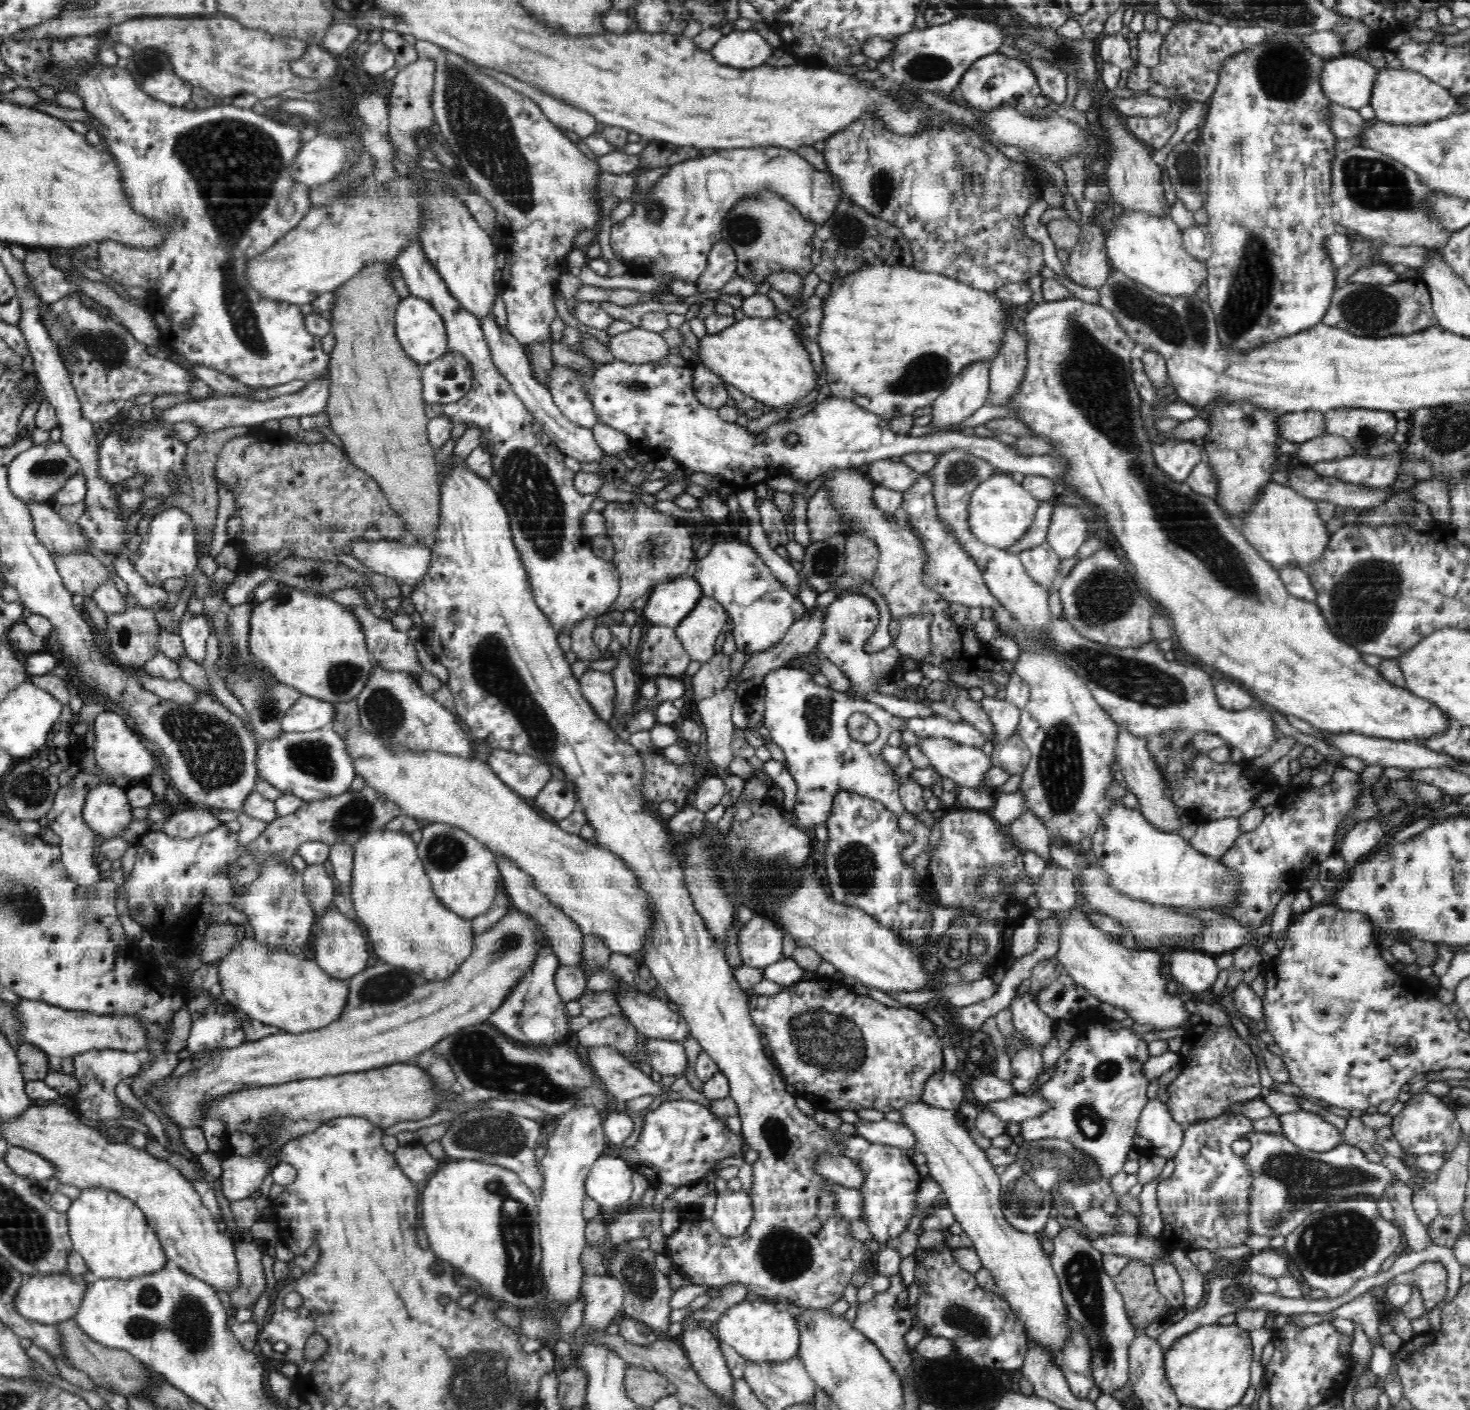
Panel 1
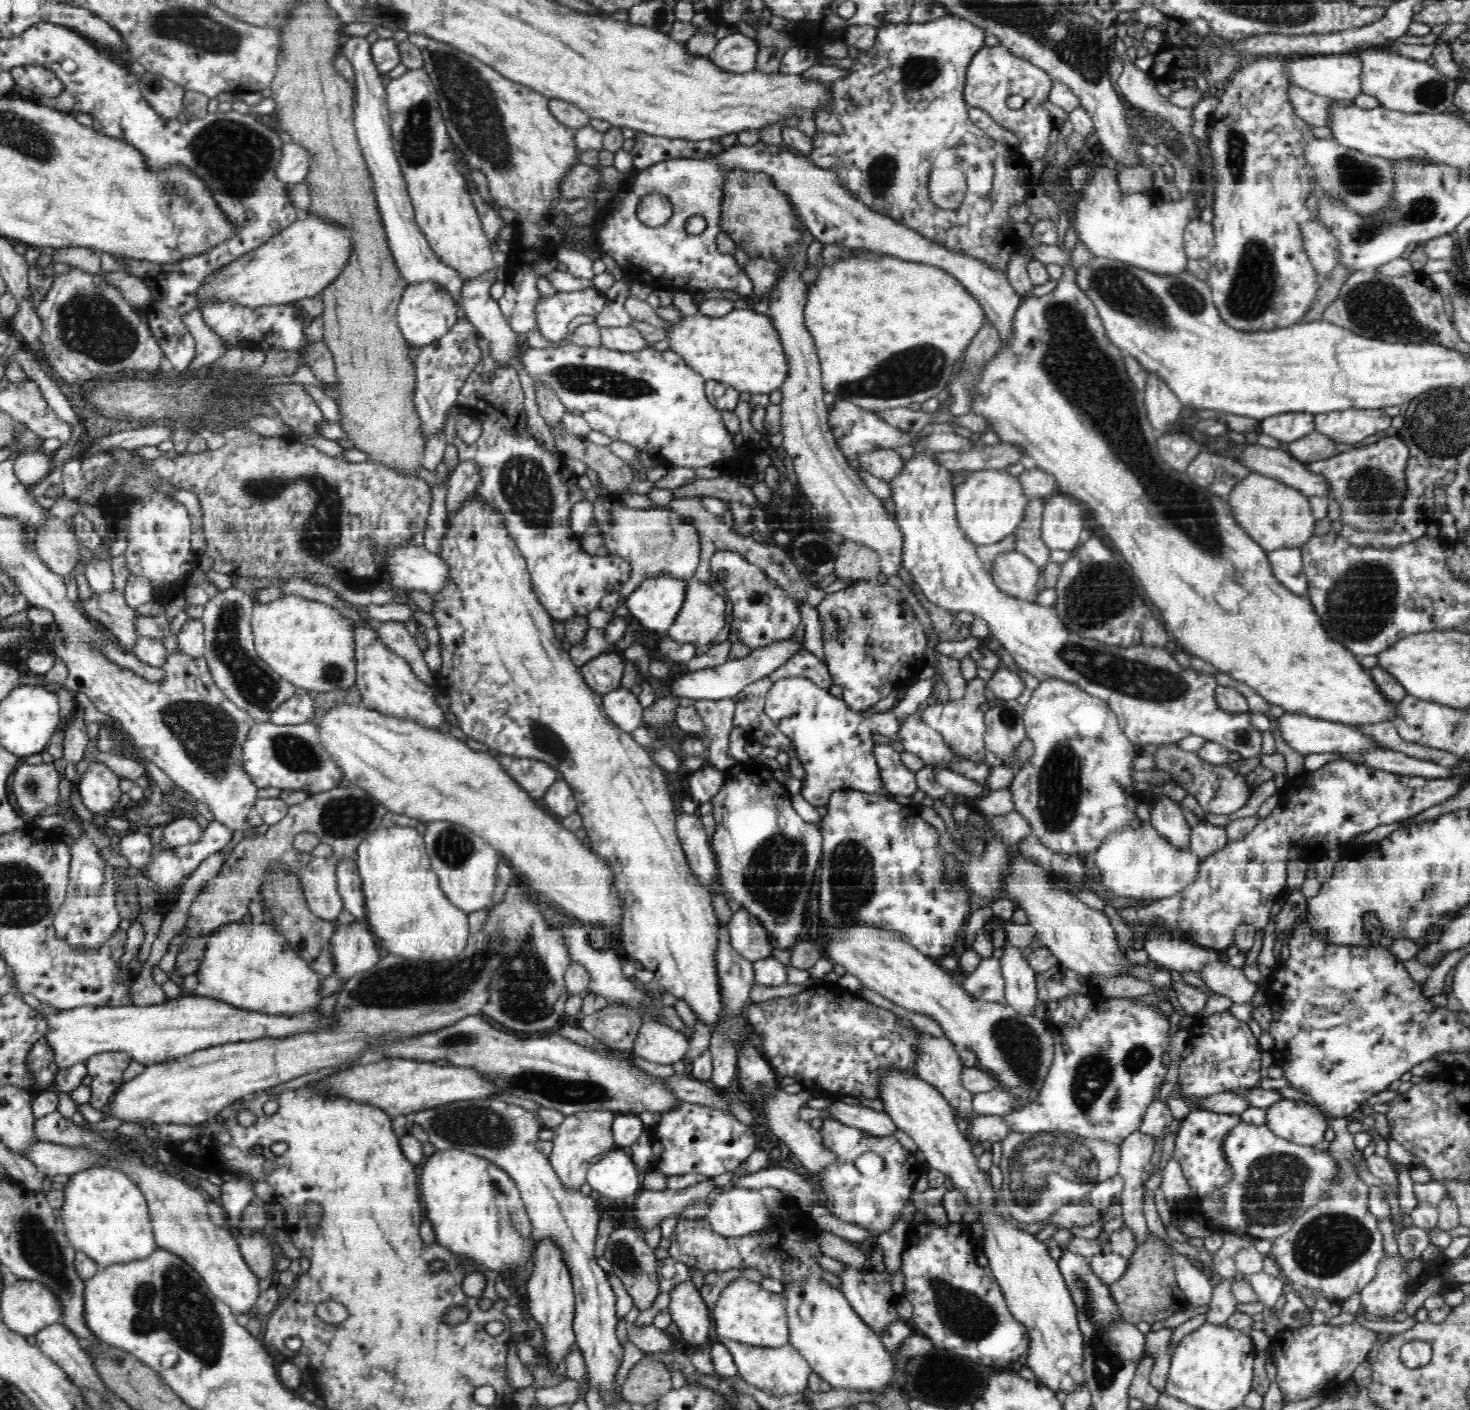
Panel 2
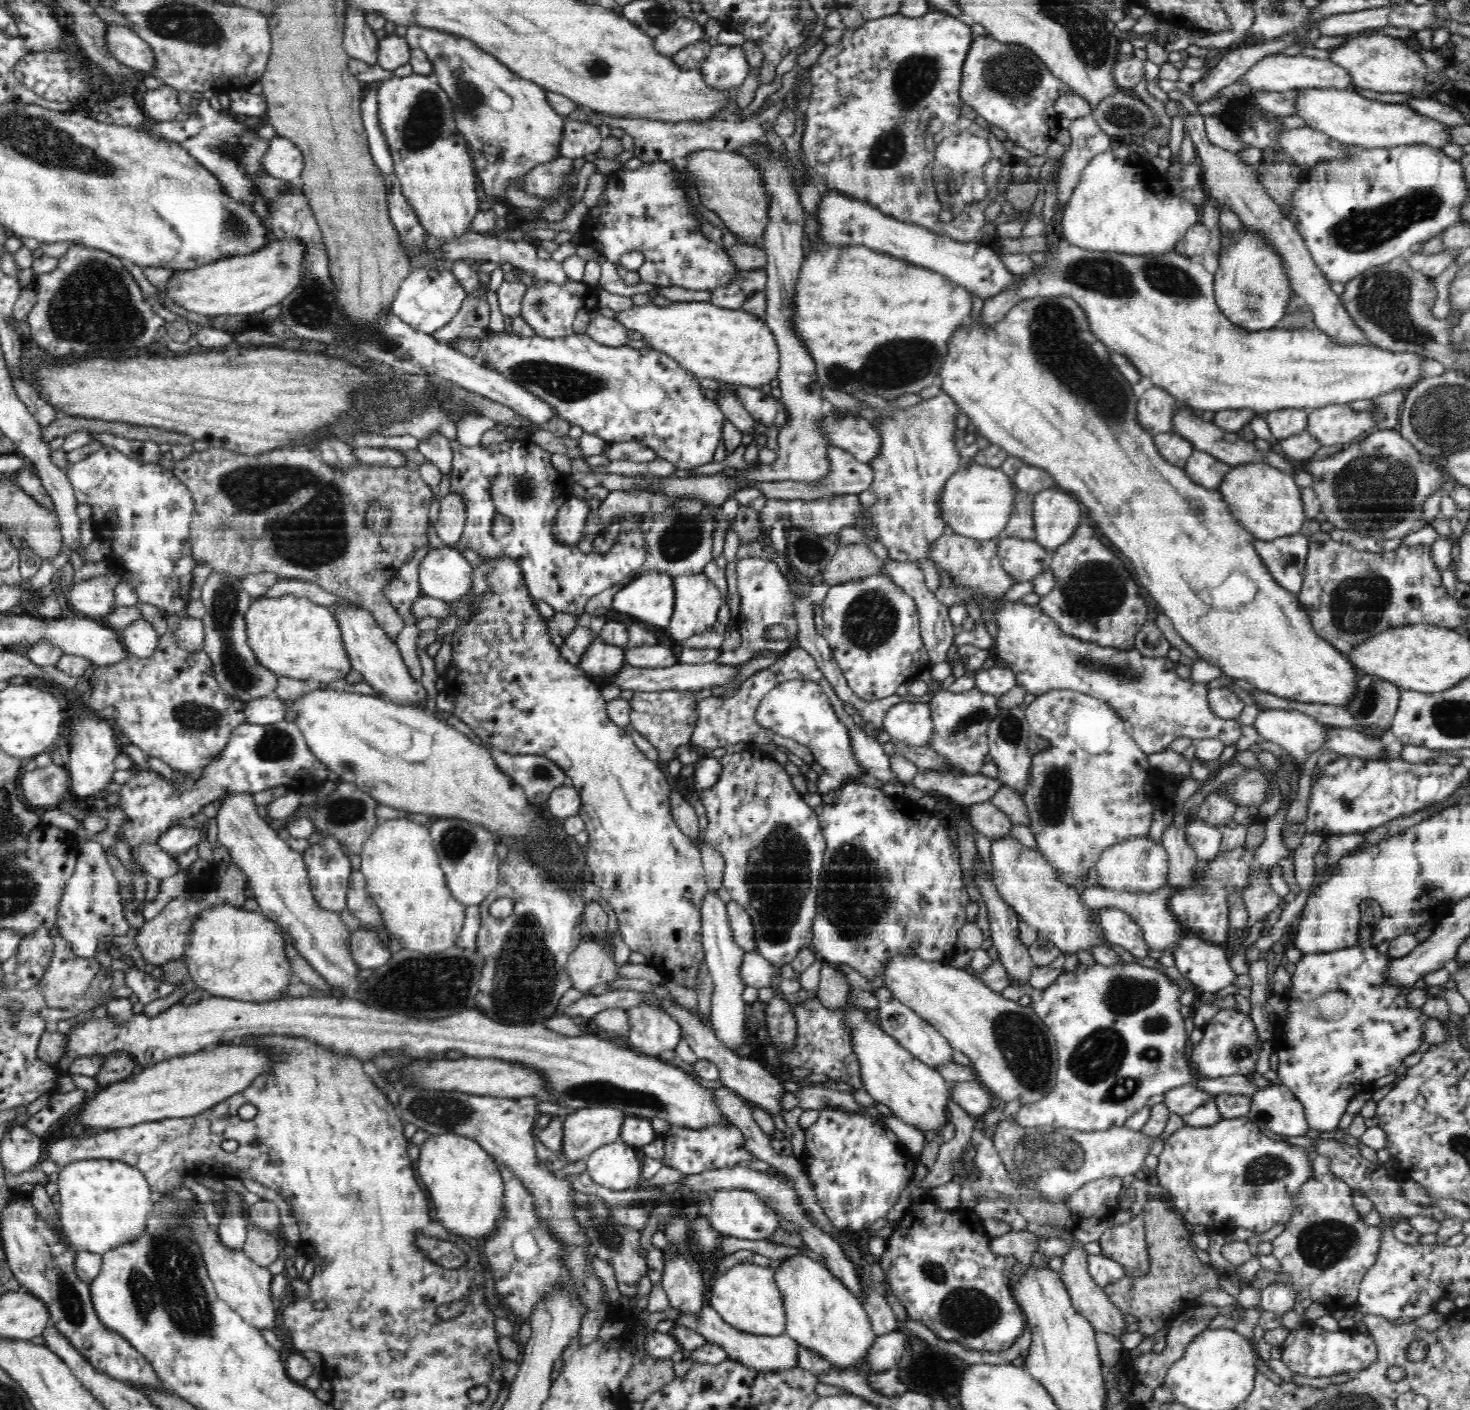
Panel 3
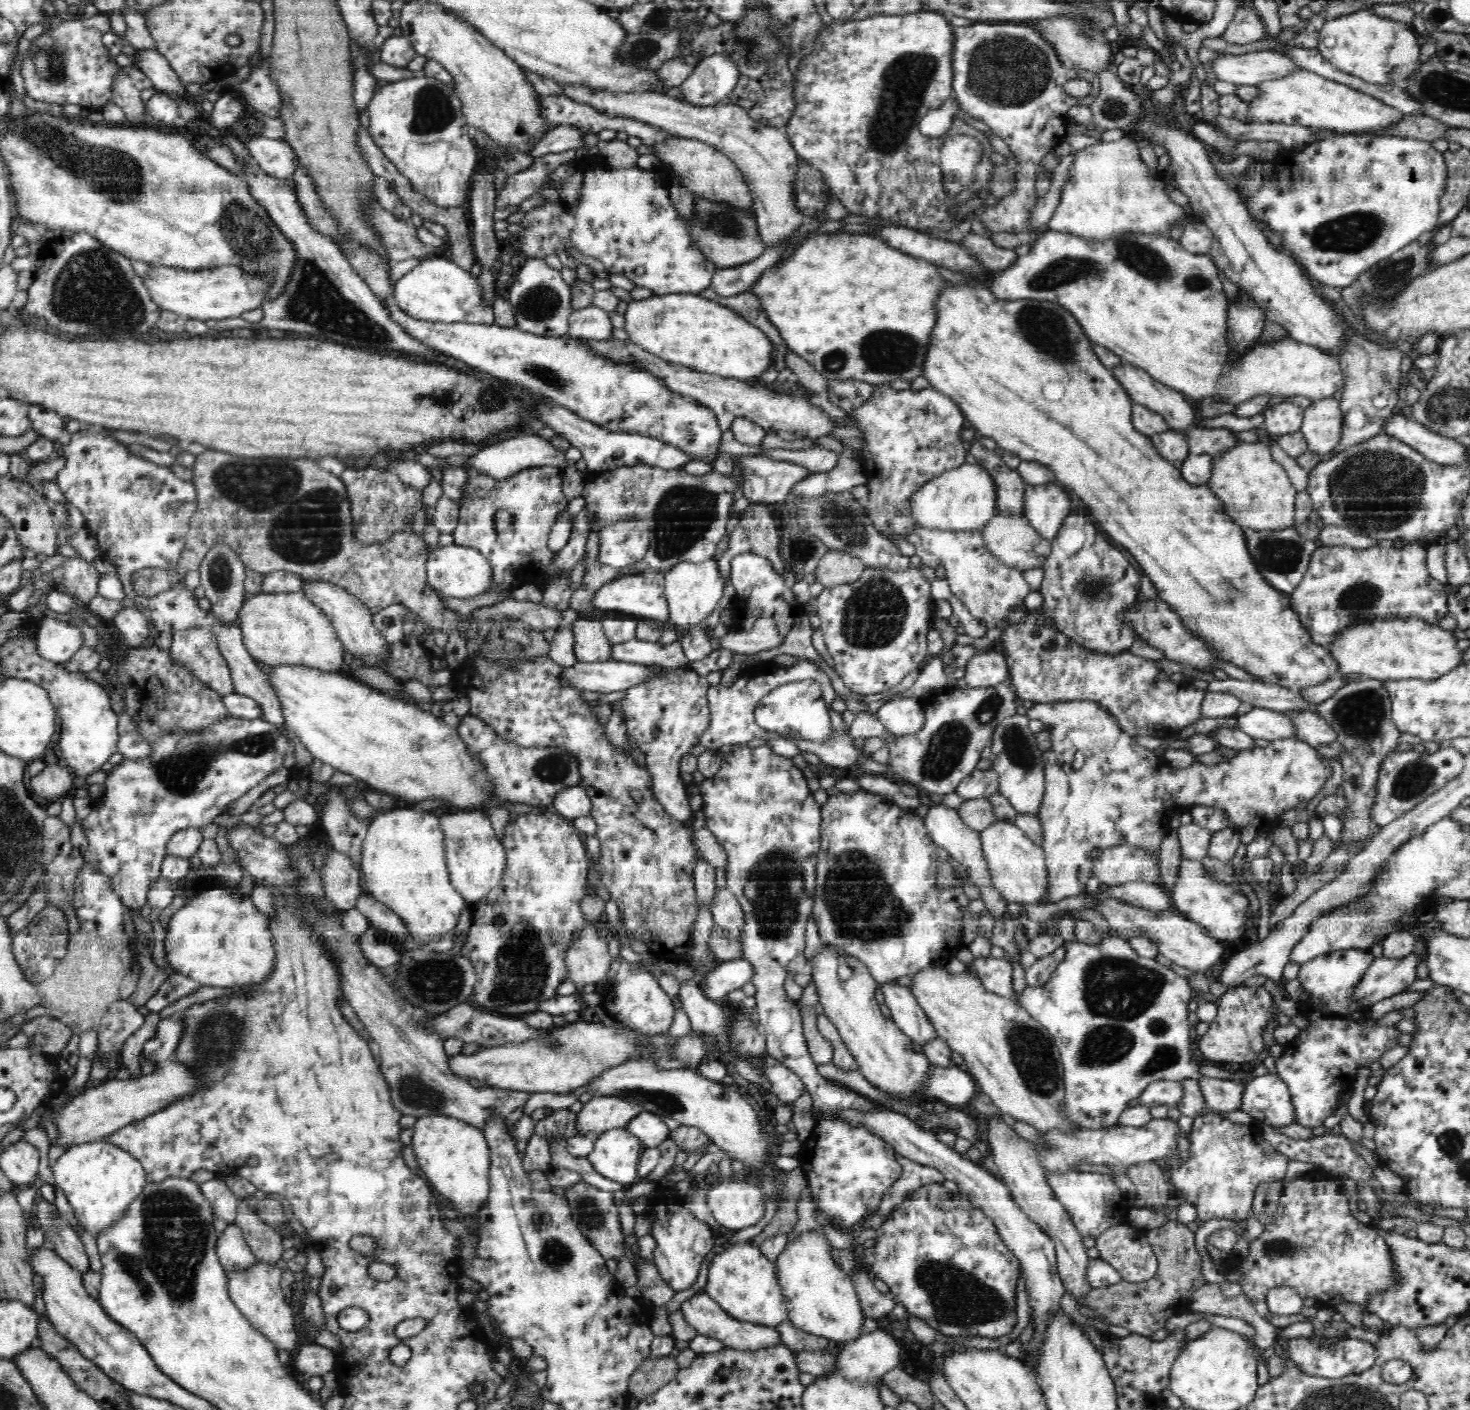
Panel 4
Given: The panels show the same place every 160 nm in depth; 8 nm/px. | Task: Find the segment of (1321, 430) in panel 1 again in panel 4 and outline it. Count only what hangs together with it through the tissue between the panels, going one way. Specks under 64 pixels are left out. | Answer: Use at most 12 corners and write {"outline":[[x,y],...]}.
{"outline":[[1280,402],[1264,410],[1275,439],[1301,430],[1304,408]]}

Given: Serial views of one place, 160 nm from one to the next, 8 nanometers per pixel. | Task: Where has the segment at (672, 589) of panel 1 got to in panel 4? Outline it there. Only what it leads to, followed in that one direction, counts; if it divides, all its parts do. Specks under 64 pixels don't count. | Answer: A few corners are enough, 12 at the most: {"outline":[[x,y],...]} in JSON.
{"outline":[[665,573],[604,581],[595,608],[668,622]]}

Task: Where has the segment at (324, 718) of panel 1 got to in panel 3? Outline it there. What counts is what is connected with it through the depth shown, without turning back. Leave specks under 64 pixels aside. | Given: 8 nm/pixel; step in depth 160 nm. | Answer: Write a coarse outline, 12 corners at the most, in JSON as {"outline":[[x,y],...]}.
{"outline":[[275,695],[246,701],[246,722],[284,720],[288,705]]}

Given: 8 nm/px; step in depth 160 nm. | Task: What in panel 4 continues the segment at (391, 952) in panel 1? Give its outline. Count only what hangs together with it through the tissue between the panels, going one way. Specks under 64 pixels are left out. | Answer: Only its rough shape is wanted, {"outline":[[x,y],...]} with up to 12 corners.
{"outline":[[380,812],[365,893],[425,947],[468,906],[450,881],[440,814]]}

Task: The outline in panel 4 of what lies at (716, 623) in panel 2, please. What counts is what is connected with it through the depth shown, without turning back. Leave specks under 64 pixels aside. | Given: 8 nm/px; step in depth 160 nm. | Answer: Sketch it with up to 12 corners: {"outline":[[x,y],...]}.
{"outline":[[716,558],[665,571],[668,624],[678,635],[722,598]]}

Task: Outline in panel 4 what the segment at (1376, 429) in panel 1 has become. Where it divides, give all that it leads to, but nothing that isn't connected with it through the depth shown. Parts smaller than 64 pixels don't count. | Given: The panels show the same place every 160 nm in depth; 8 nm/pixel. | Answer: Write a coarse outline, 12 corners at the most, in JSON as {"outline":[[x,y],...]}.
{"outline":[[1316,400],[1300,432],[1311,454],[1332,452],[1343,434],[1338,400]]}

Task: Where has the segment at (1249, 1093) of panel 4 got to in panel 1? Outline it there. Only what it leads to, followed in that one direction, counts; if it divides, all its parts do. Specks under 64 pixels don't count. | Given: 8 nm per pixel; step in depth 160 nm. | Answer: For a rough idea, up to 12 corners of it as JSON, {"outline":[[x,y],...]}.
{"outline":[[1296,1110],[1278,1118],[1301,1149],[1326,1152],[1342,1131],[1318,1114]]}

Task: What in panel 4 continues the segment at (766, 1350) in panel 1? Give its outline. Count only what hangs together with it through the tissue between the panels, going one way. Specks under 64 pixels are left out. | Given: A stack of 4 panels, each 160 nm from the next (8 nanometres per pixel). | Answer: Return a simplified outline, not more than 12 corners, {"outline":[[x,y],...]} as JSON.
{"outline":[[748,1242],[714,1258],[704,1292],[740,1321],[789,1321],[775,1263]]}

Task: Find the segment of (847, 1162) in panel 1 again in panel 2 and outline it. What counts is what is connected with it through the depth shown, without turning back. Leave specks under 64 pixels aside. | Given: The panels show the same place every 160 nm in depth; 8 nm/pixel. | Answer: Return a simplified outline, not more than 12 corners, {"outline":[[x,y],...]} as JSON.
{"outline":[[779,1087],[763,1113],[768,1129],[805,1172],[818,1174],[835,1156],[819,1130],[801,1120],[811,1097]]}

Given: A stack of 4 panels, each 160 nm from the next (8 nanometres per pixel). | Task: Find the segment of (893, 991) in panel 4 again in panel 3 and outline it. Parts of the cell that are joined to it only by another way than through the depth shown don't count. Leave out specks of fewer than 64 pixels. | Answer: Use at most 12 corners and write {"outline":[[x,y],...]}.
{"outline":[[876,988],[880,1025],[934,1069],[953,1062],[938,1029]]}

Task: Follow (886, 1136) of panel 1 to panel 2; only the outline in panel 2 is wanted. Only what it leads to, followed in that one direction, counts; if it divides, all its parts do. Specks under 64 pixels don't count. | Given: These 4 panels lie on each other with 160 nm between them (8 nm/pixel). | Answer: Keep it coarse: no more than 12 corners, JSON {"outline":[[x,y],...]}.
{"outline":[[833,1098],[832,1118],[877,1136],[892,1136],[896,1125],[885,1112]]}

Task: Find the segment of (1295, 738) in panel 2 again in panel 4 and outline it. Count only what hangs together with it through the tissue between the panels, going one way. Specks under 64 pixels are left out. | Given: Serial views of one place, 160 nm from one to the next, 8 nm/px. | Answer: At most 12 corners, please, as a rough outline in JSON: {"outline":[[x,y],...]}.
{"outline":[[1254,707],[1237,716],[1237,728],[1269,741],[1298,738],[1283,712]]}

